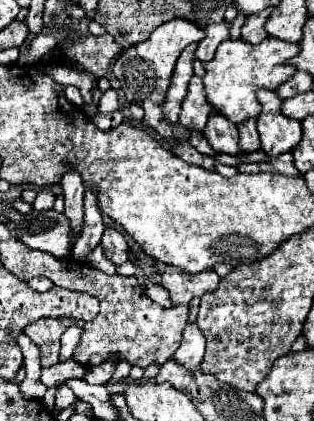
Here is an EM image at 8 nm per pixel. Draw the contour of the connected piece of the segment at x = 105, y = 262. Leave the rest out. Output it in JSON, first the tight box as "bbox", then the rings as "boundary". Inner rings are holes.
{"bbox":[86,246,116,274],"boundary":[[[96,246],[96,250],[92,250],[88,256],[86,256],[86,262],[102,272],[108,272],[108,274],[114,274],[116,272],[116,264],[110,262],[104,254],[104,248],[102,246]]]}

